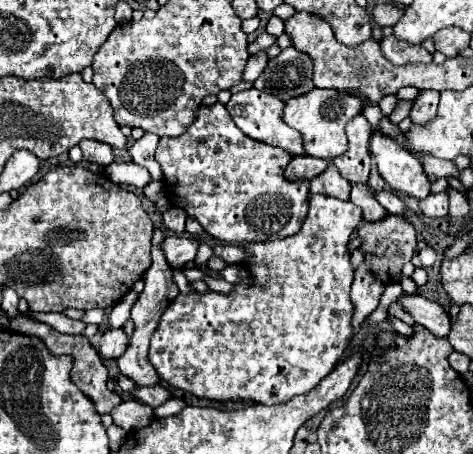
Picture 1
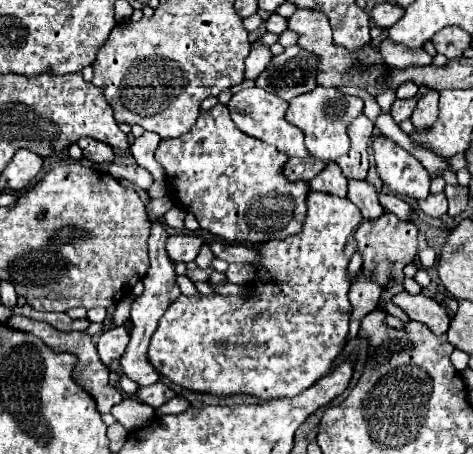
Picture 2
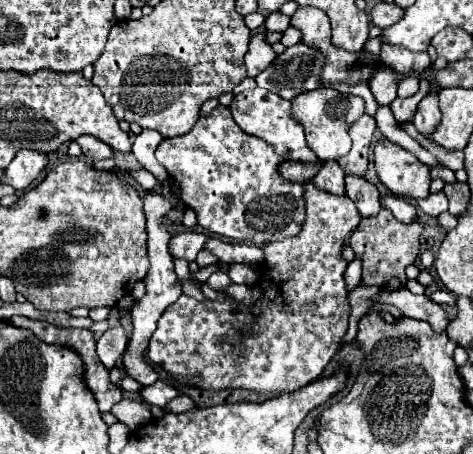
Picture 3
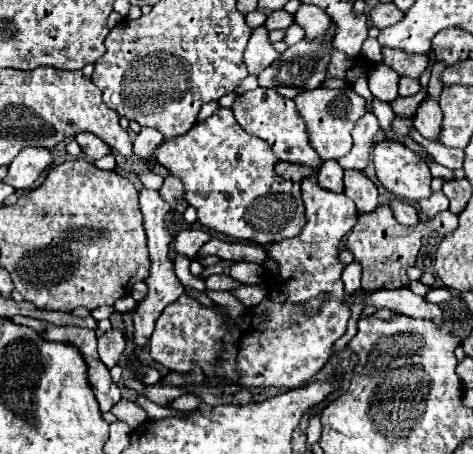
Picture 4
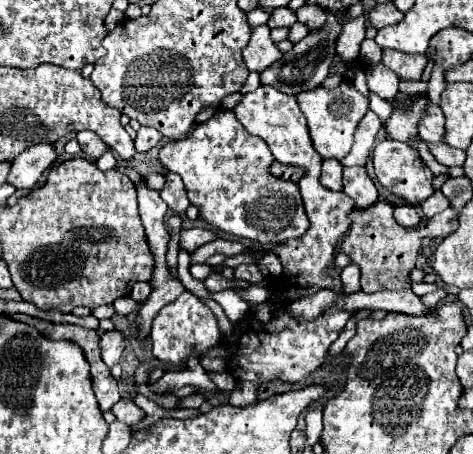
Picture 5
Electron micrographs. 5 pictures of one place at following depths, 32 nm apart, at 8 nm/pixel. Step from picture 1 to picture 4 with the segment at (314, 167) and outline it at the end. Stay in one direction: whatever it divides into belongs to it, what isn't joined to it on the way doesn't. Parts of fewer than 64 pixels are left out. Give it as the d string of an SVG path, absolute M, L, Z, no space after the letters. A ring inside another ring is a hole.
M276 162L274 172L284 178L284 180L292 180L292 182L300 182L302 178L306 178L312 170L306 166L298 166L298 164L288 164L288 162Z

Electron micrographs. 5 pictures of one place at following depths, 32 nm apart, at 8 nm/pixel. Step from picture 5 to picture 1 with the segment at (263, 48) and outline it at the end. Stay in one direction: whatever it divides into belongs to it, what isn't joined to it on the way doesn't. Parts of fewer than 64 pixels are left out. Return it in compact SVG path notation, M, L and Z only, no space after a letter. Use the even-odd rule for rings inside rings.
M258 50L258 52L250 54L242 78L248 82L254 82L260 76L260 72L266 68L266 64L268 64L268 52L266 50Z

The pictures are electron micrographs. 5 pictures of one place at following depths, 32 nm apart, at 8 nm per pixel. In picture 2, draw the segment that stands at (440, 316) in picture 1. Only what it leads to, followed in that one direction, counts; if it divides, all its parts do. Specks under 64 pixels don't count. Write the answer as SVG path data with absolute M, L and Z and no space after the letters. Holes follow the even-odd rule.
M402 290L396 296L392 296L390 302L396 304L398 308L402 308L412 320L426 322L428 328L432 328L436 334L444 334L448 330L448 324L450 324L448 310L424 294L414 296L414 294Z

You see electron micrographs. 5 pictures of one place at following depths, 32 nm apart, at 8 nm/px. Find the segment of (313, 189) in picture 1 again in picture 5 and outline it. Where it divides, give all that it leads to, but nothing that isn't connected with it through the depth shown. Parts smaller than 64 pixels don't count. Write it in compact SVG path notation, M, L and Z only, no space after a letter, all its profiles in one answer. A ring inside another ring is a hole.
M330 158L322 162L320 184L330 190L342 190L342 164L338 160Z

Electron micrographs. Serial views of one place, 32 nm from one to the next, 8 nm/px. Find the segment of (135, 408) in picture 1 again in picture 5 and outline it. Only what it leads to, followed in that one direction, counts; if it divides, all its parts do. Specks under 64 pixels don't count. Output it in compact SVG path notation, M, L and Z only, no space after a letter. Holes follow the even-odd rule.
M120 400L118 404L112 406L112 412L120 422L124 422L128 426L136 424L138 420L142 420L146 416L146 412L142 408L138 408L132 400Z

